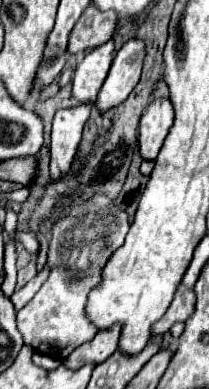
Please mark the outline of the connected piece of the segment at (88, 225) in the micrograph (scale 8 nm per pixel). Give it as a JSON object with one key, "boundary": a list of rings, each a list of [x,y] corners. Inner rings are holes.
{"boundary":[[[96,196],[82,204],[82,208],[72,208],[72,214],[54,226],[48,252],[52,272],[36,296],[16,314],[18,330],[26,344],[62,362],[74,348],[92,340],[96,328],[86,320],[86,298],[90,288],[98,284],[102,264],[106,264],[110,254],[124,242],[128,228],[128,214],[112,200],[106,200],[106,196]]]}

